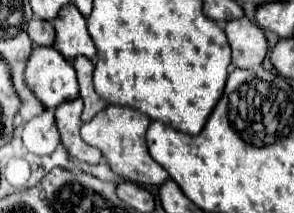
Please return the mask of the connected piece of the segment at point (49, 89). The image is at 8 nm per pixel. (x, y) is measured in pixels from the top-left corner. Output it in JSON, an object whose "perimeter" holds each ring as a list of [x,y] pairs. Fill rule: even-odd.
{"perimeter":[[[54,46],[34,48],[26,66],[26,82],[46,108],[78,98],[76,70]]]}

